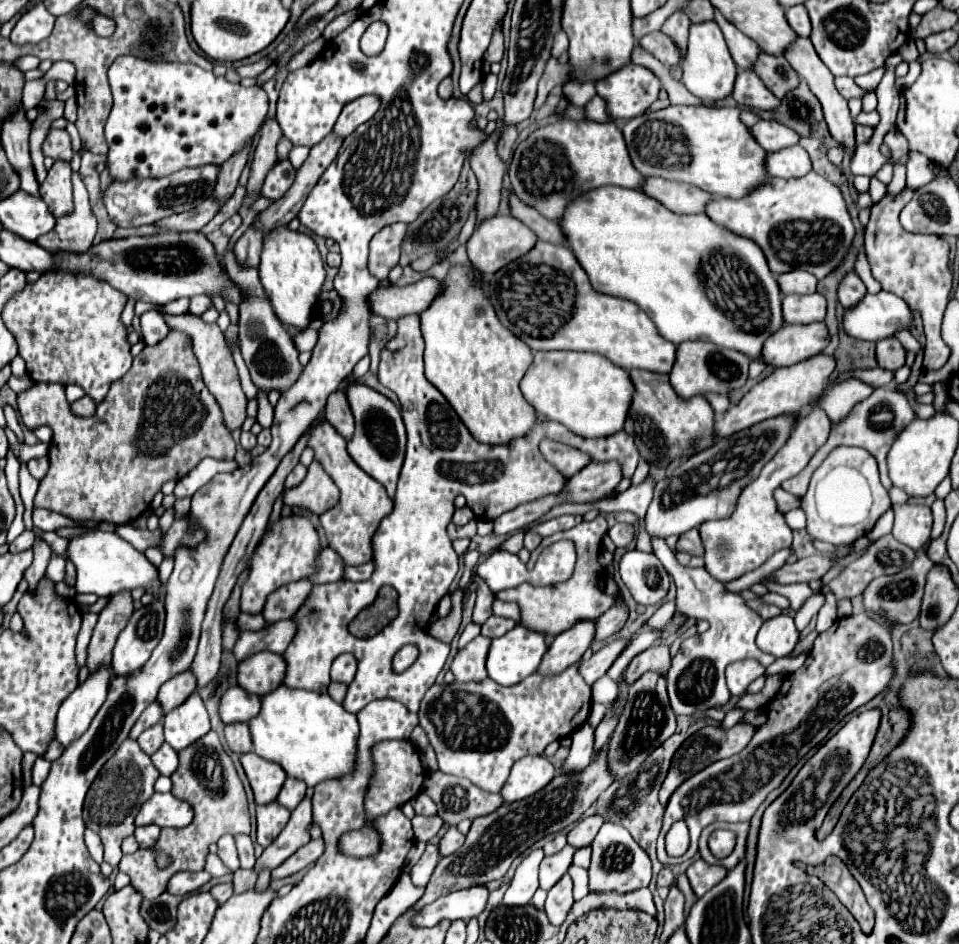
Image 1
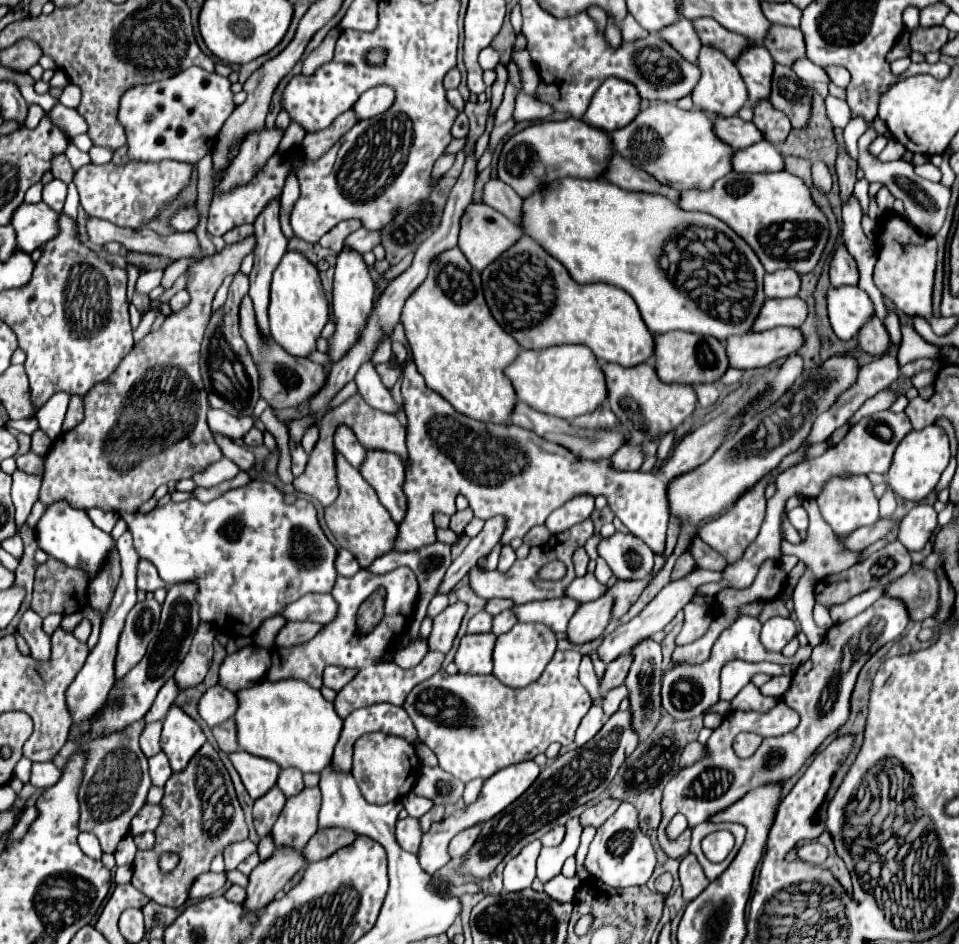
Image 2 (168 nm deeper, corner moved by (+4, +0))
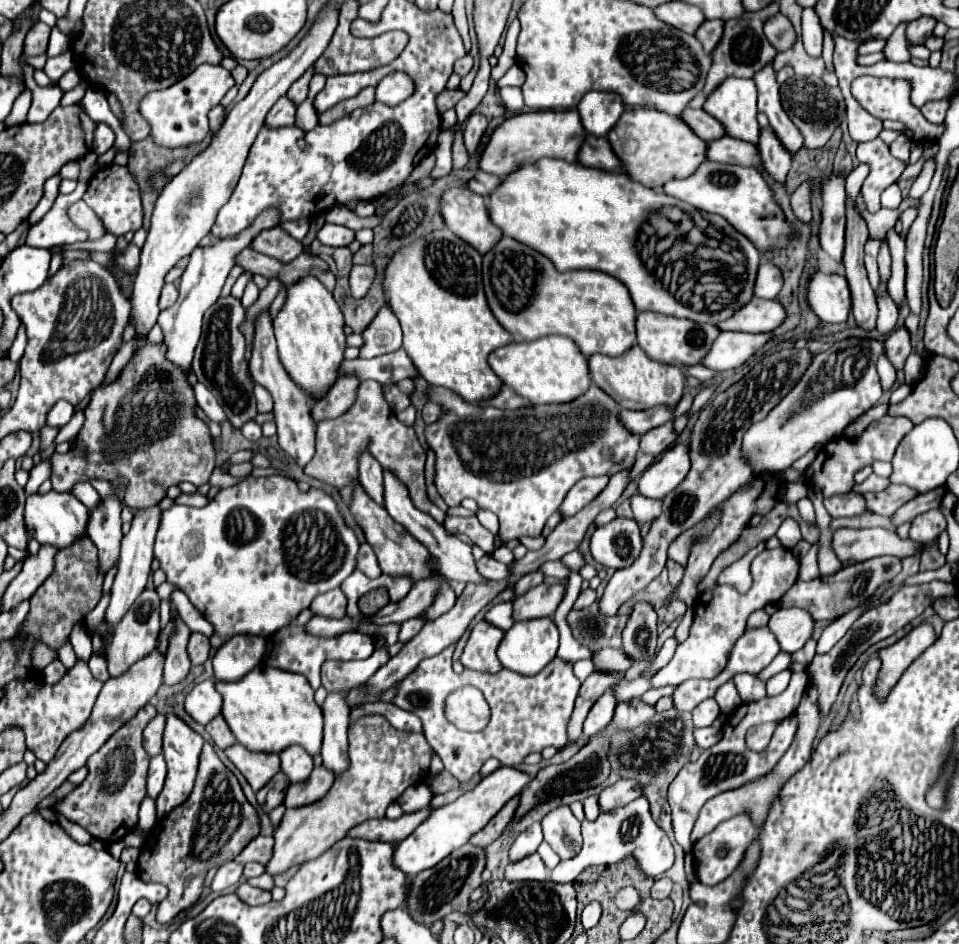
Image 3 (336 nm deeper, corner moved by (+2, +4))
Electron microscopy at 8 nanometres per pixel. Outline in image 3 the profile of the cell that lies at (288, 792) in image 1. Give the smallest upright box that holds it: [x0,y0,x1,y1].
[280,749,312,783]

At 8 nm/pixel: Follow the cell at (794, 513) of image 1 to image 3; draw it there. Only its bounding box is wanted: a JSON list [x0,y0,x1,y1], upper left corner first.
[798,497,816,523]

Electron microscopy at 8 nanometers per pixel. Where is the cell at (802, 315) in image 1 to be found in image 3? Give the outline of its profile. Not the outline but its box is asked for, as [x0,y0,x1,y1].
[718,297,786,333]

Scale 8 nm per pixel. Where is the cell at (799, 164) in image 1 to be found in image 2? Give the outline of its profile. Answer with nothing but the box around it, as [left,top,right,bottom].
[732,141,784,173]

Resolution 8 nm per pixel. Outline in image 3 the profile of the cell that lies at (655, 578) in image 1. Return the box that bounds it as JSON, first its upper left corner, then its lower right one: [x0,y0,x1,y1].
[590,517,644,567]

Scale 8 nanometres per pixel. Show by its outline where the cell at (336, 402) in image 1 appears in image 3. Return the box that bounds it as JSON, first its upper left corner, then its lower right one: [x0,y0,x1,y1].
[358,451,382,505]

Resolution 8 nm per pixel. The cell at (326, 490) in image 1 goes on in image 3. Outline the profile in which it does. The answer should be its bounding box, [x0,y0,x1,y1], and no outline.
[304,381,446,523]

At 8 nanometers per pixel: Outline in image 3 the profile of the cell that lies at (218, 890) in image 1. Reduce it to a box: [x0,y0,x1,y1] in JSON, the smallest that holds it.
[236,883,272,905]

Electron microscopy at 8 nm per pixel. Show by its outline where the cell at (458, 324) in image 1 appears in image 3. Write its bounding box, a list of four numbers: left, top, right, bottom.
[384,229,512,403]

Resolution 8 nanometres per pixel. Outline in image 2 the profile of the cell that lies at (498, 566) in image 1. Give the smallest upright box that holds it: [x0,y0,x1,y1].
[498,545,516,573]

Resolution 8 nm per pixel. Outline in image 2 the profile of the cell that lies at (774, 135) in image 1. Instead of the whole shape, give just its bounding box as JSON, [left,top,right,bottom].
[714,117,762,149]

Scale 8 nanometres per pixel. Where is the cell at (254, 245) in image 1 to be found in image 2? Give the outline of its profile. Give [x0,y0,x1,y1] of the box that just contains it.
[200,273,260,417]

